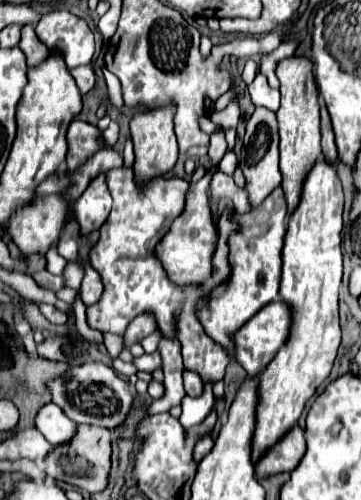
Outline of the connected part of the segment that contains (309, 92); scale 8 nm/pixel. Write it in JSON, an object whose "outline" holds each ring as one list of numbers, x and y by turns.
{"outline":[[304,57,282,59,276,65,276,77,280,81,282,105,276,113,278,119,278,149,280,149,280,173,282,191,288,205,288,215,298,207,304,177,310,173,314,163,320,159,320,115,318,115,318,89,312,73,312,63]]}

